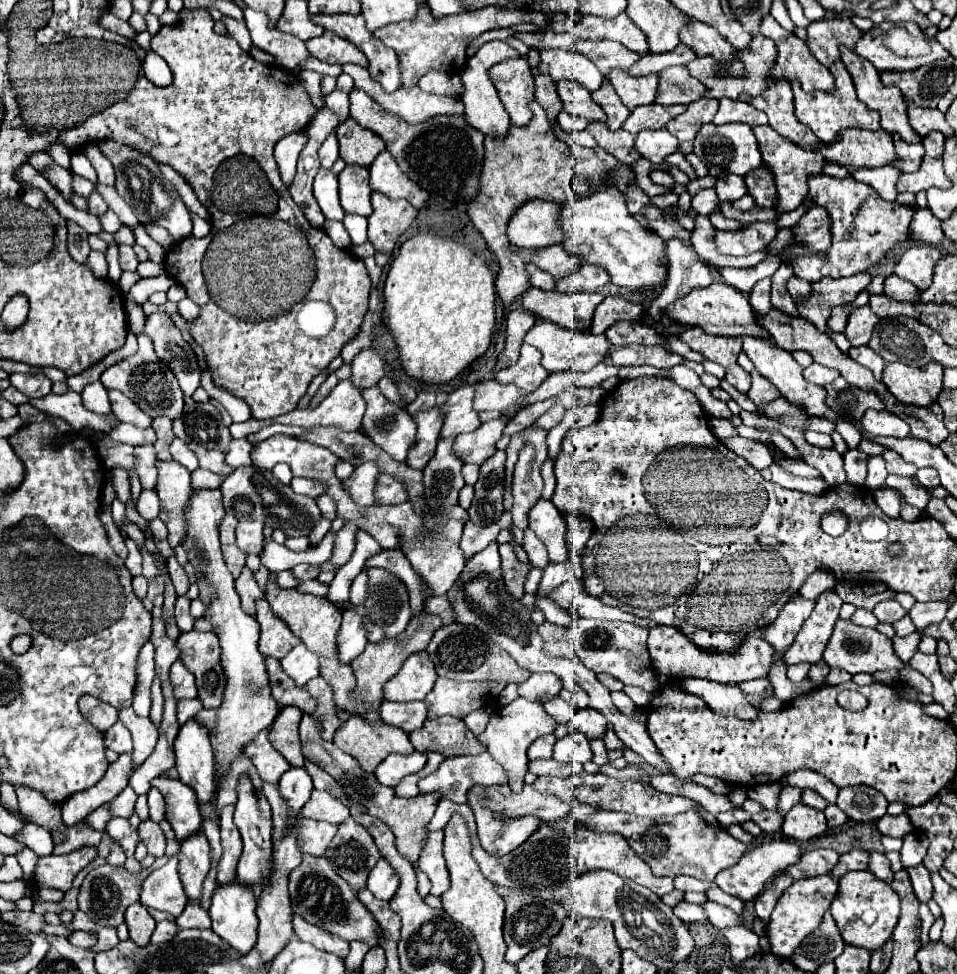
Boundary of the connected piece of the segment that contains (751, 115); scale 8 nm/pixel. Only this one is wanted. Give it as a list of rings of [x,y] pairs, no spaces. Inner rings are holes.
[[[722,97],[720,109],[714,117],[714,123],[722,125],[722,123],[732,123],[732,121],[742,121],[750,127],[756,127],[756,125],[766,125],[768,117],[766,117],[766,113],[754,109],[750,103],[742,103],[742,101]]]

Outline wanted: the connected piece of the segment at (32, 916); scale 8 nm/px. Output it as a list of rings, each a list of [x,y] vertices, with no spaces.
[[[8,911],[8,913],[2,913],[2,921],[6,923],[12,923],[12,925],[18,925],[26,931],[32,931],[32,933],[42,933],[44,927],[46,927],[46,921],[42,915],[36,915],[34,911],[30,913],[24,913],[24,911]]]

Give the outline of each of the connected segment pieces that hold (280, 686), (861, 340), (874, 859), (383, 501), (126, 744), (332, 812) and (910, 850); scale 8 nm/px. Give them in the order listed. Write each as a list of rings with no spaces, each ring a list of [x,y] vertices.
[[[268,657],[266,659],[266,669],[270,675],[270,685],[272,685],[272,697],[282,705],[294,705],[298,709],[302,709],[304,713],[312,713],[316,709],[316,701],[302,689],[296,687],[294,681],[282,671],[280,661]]]
[[[858,307],[858,309],[854,309],[854,311],[850,313],[848,325],[846,325],[846,329],[844,329],[844,335],[846,335],[846,339],[848,339],[854,347],[868,345],[876,323],[878,323],[878,315],[876,315],[870,307]]]
[[[870,853],[870,863],[868,863],[868,871],[872,875],[876,875],[878,879],[890,883],[892,881],[892,871],[890,871],[890,861],[884,853]]]
[[[380,475],[374,487],[374,497],[378,505],[398,505],[406,501],[406,489],[400,481],[392,479],[390,475]]]
[[[118,721],[108,731],[104,731],[104,743],[108,749],[116,753],[132,753],[132,737],[130,731]]]
[[[312,791],[310,801],[302,809],[302,817],[338,825],[350,817],[350,811],[346,805],[342,805],[338,799],[334,799],[328,791]]]
[[[912,831],[904,837],[904,845],[900,849],[900,855],[902,855],[902,867],[916,867],[924,861],[926,857],[926,851],[928,851],[928,841],[926,841],[926,835],[920,833],[920,831]]]

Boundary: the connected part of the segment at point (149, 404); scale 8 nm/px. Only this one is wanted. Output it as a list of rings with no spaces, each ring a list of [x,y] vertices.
[[[145,333],[140,334],[140,351],[136,355],[132,355],[130,359],[124,359],[124,361],[108,367],[102,373],[100,381],[106,389],[122,391],[126,397],[130,397],[152,419],[164,415],[164,417],[170,417],[174,421],[182,415],[184,393],[182,393],[174,373],[168,369],[168,365],[162,365],[162,361],[156,357],[156,353],[152,349],[152,341]]]

